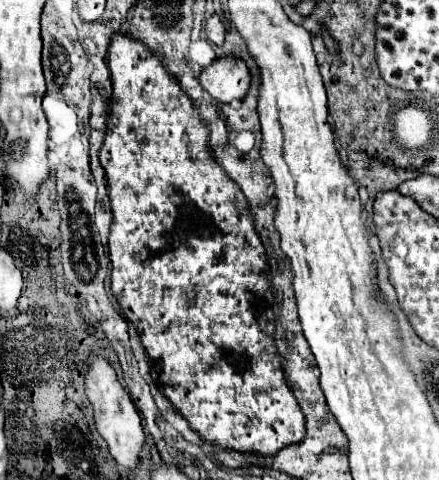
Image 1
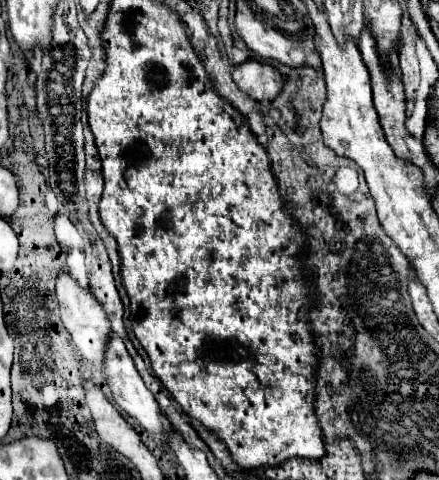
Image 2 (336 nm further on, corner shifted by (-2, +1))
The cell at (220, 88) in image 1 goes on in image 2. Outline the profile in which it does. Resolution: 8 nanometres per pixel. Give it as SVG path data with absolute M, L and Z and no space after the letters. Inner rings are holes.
M256 60L234 66L232 80L252 100L274 100L284 84L284 78L274 66L260 64Z

